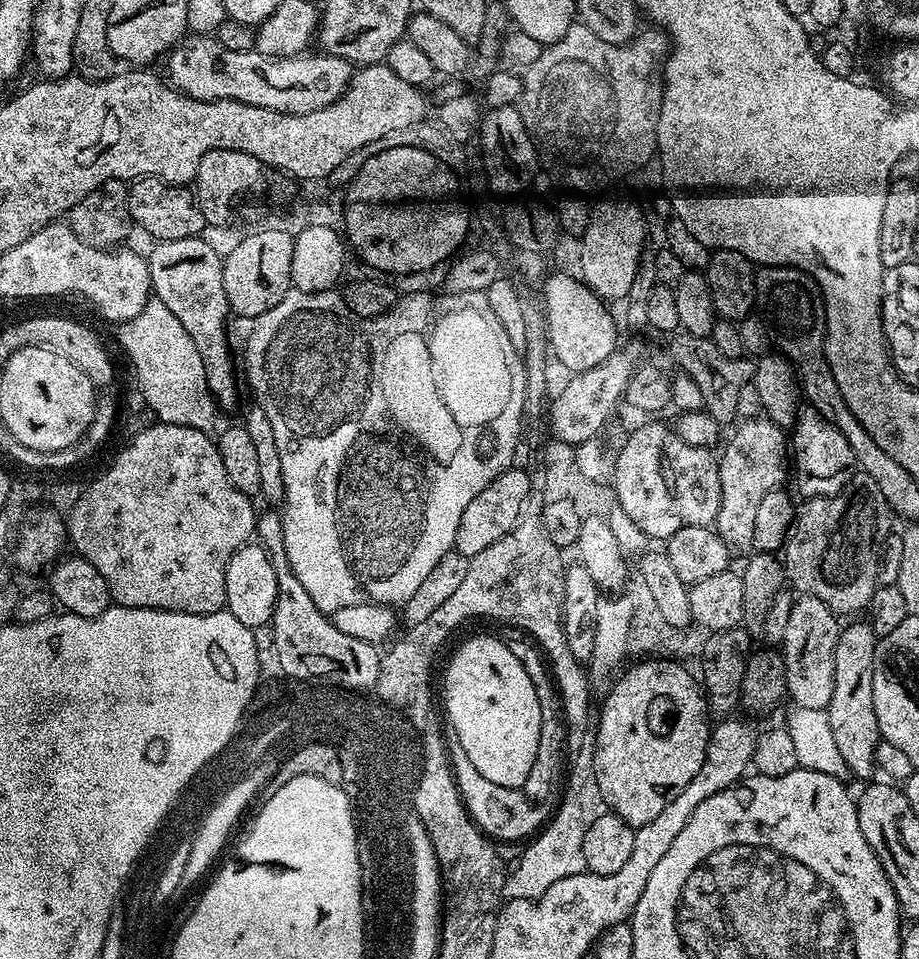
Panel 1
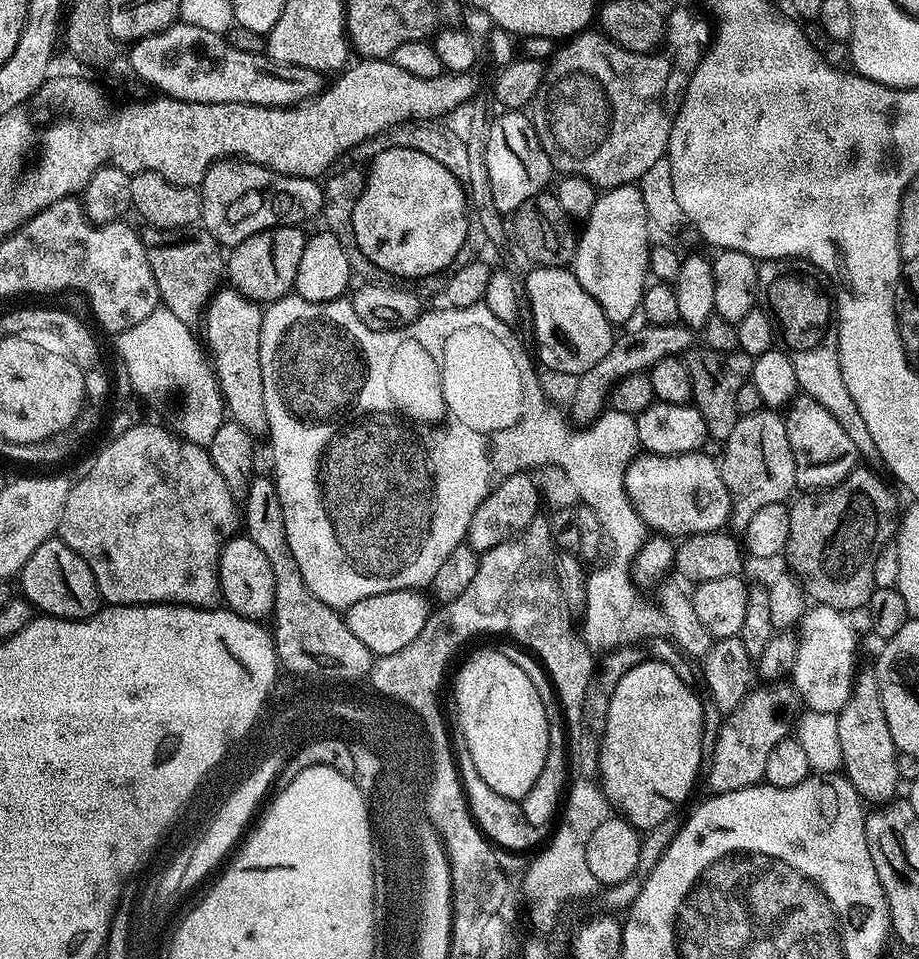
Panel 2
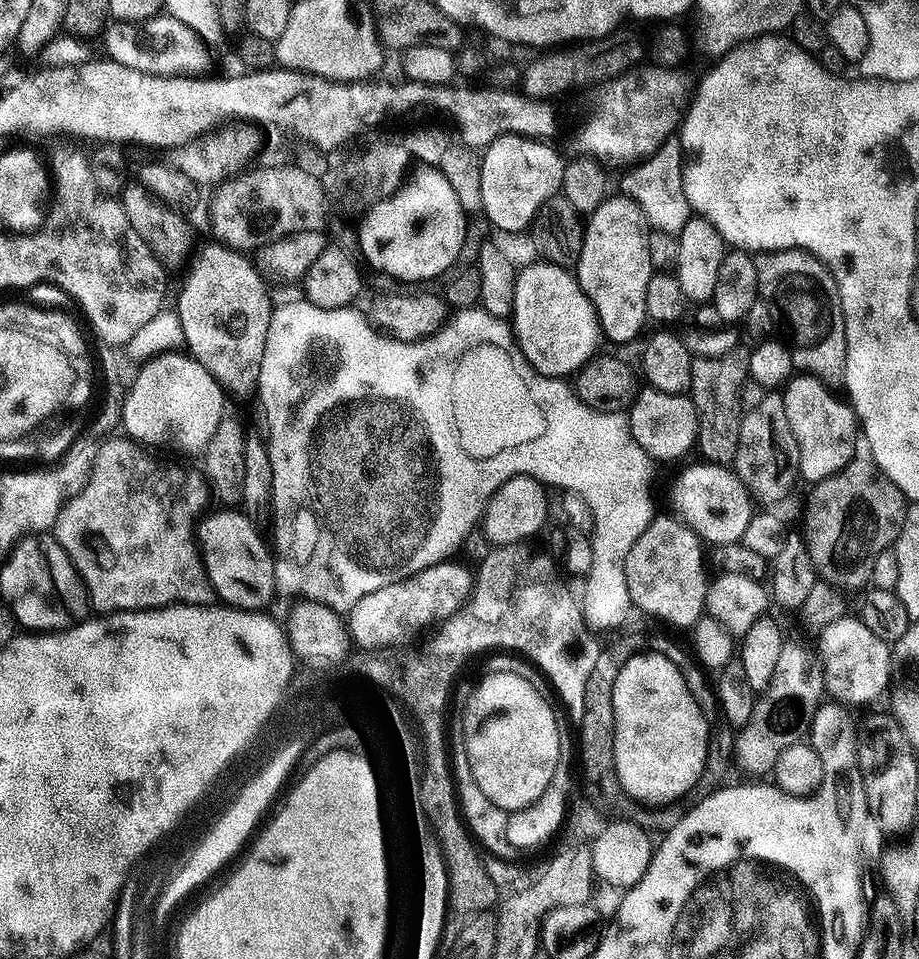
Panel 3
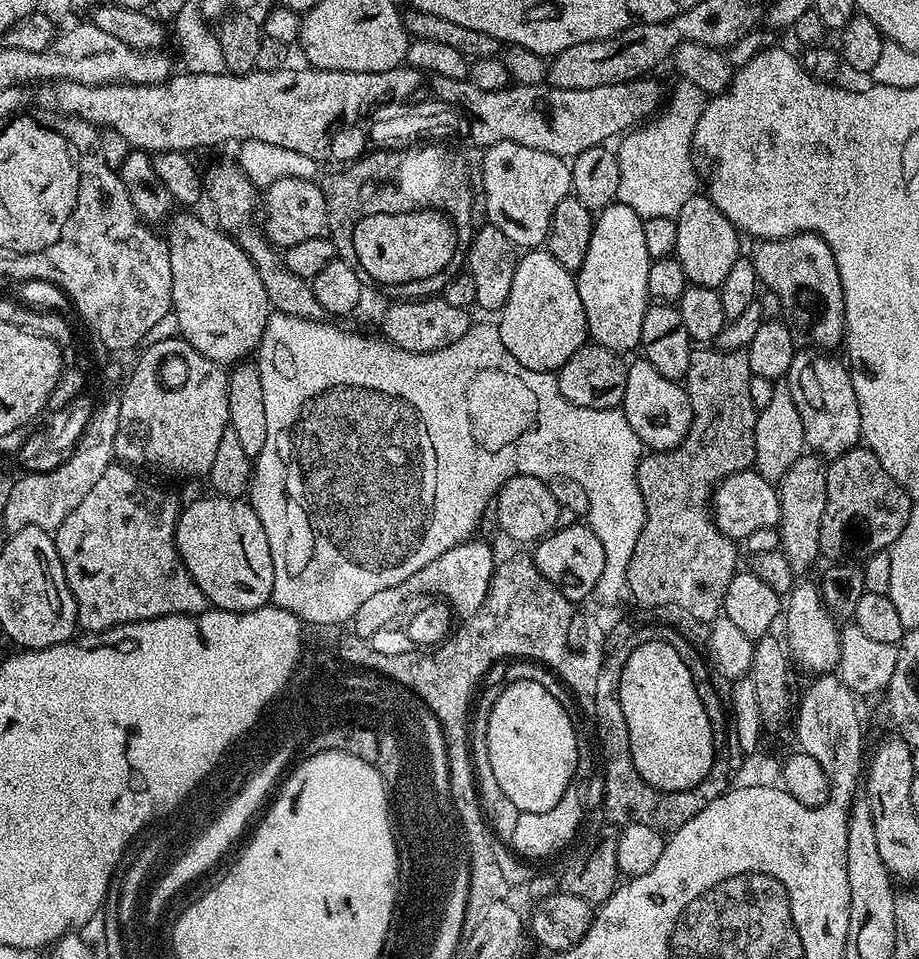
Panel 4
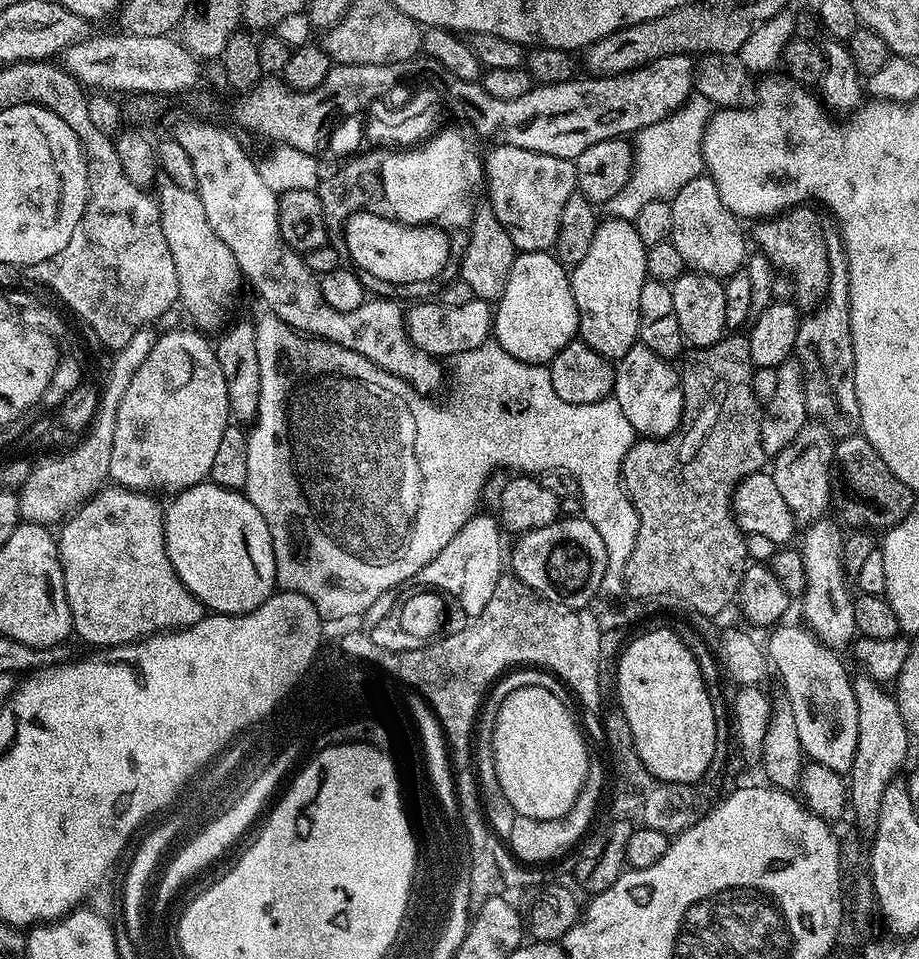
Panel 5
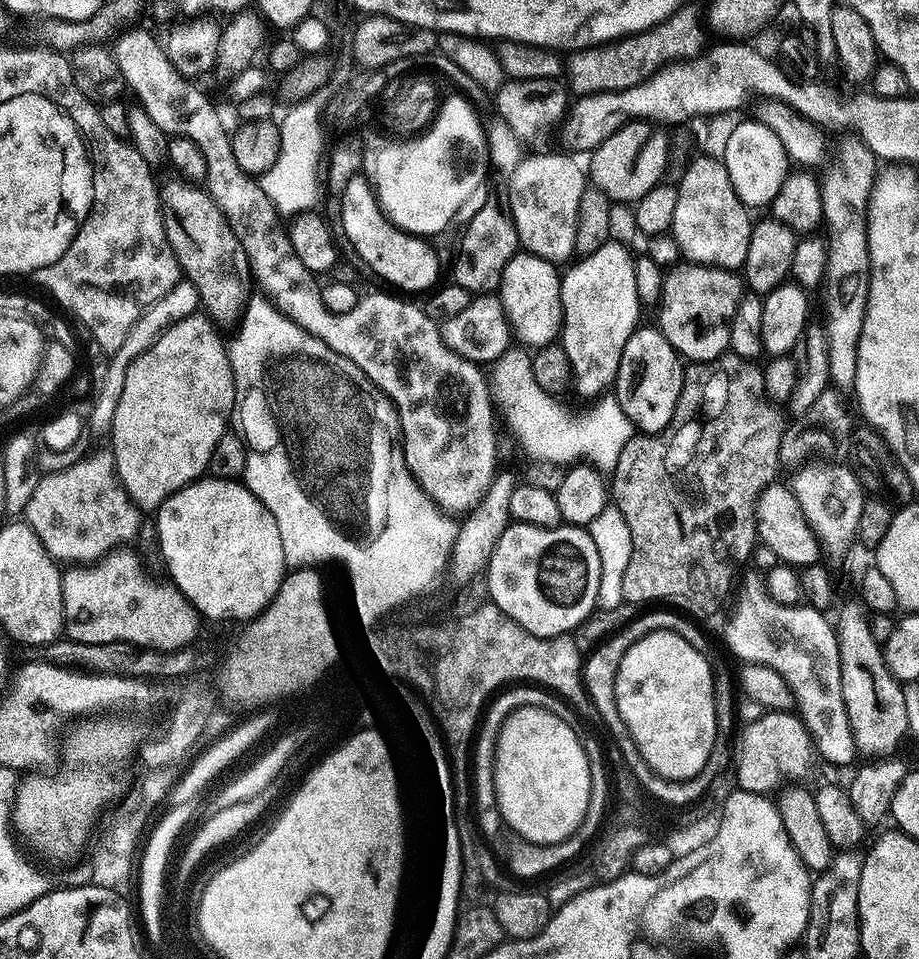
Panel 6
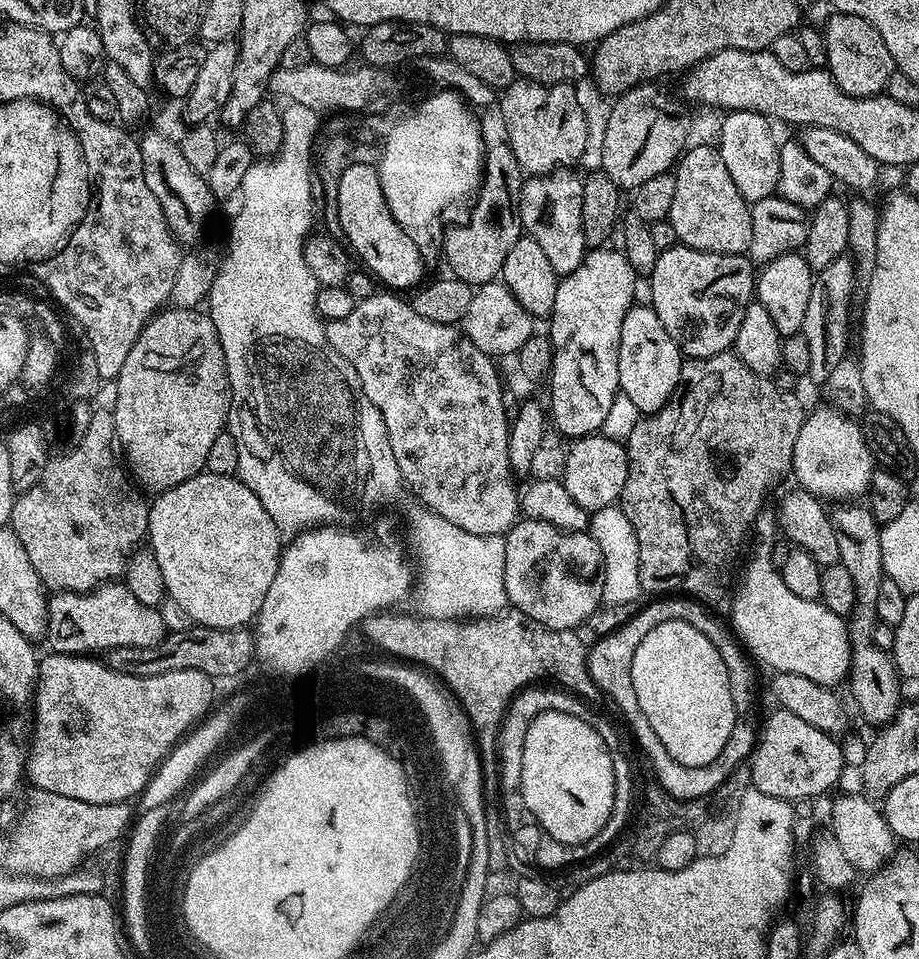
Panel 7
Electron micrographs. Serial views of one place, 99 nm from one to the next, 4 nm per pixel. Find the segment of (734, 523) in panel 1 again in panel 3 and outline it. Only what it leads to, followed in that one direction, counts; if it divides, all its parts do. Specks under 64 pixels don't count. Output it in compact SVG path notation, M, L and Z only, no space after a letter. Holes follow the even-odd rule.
M766 394L754 410L745 412L740 419L738 450L734 461L736 477L748 487L748 494L760 506L776 506L792 492L800 480L798 442L786 422L786 406L783 395Z

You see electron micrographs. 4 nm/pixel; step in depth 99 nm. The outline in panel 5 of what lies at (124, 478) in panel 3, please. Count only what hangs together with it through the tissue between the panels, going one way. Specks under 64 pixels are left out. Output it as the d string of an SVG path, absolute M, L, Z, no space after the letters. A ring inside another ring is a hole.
M104 486L95 494L88 496L88 498L59 525L58 551L60 553L60 565L64 571L64 589L66 590L66 598L70 606L70 614L72 615L72 631L77 637L80 635L86 643L96 644L92 646L130 644L133 640L143 640L144 637L154 636L157 632L167 632L177 628L189 628L190 626L194 626L206 614L206 609L204 605L201 604L200 599L194 594L190 594L190 590L180 581L178 574L174 570L174 566L170 562L168 551L166 550L166 542L164 541L165 509L162 507L162 504L160 508L160 504L156 499L157 497L155 495L146 492L136 492L133 488Z

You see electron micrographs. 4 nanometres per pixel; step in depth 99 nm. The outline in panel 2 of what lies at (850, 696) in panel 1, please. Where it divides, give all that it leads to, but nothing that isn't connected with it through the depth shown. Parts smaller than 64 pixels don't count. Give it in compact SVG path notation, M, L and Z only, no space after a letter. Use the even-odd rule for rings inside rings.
M875 675L862 676L855 681L852 696L836 717L844 763L842 772L860 795L861 801L869 805L872 803L872 806L884 806L897 795L896 787L902 784L900 761L894 739L891 738L887 726Z

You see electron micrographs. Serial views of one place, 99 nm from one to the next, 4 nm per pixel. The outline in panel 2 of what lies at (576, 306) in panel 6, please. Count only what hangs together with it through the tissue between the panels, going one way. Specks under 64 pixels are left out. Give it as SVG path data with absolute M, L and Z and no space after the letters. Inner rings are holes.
M636 184L601 191L594 202L594 210L590 210L587 220L583 221L576 245L574 271L586 294L602 306L613 326L624 326L620 324L640 312L644 290L650 280L648 228L648 212Z

